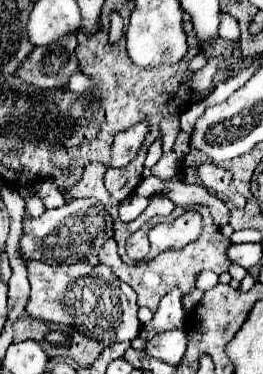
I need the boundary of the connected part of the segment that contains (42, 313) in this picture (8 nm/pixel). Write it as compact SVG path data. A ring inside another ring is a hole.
M28 260L28 280L30 280L30 300L26 306L26 314L34 320L44 320L44 322L64 322L74 326L80 334L100 340L106 346L112 342L122 342L122 340L132 340L140 332L140 322L138 322L138 304L136 304L136 294L132 288L124 286L108 266L104 264L88 264L88 262L78 262L74 266L48 266L38 260Z

